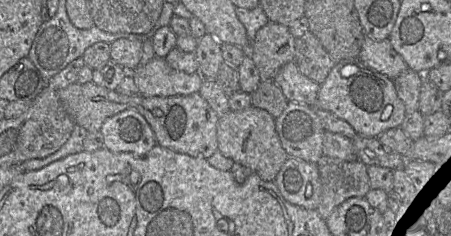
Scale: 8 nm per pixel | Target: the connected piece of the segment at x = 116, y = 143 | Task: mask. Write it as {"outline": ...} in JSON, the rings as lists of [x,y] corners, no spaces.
{"outline":[[[133,109],[108,118],[100,132],[104,139],[104,148],[112,152],[144,156],[157,145],[155,134],[147,120]]]}

